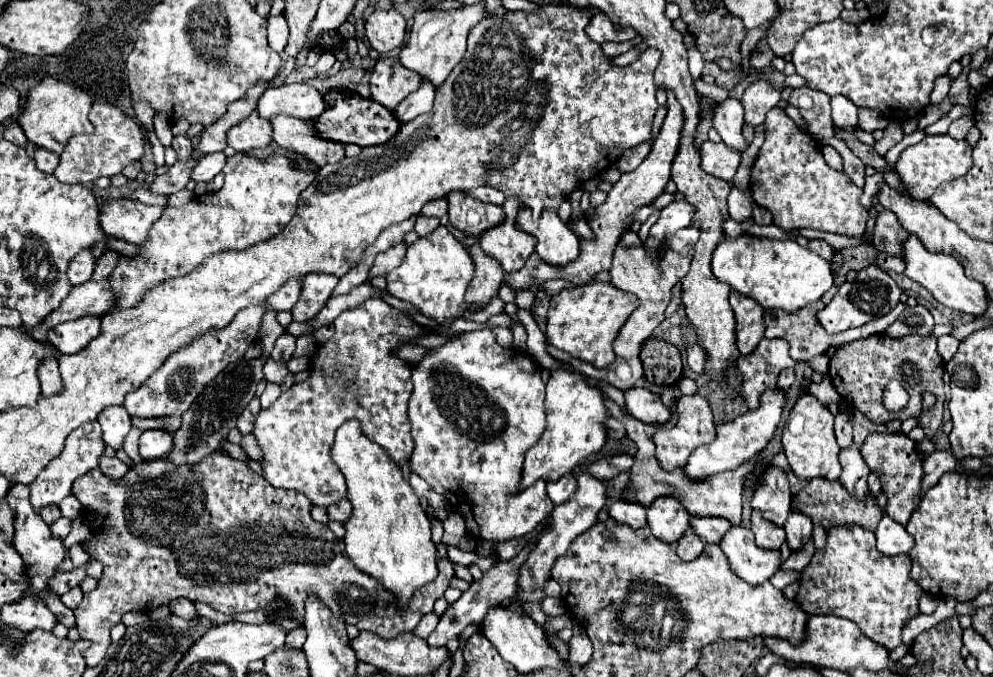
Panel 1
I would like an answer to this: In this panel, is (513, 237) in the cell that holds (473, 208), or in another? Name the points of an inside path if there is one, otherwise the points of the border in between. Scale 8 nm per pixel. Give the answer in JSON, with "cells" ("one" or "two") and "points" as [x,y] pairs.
{"cells":"two","points":[[468,236],[481,235],[484,231],[493,229],[494,227],[500,225],[500,223],[502,223],[502,221],[505,219],[502,206]]}

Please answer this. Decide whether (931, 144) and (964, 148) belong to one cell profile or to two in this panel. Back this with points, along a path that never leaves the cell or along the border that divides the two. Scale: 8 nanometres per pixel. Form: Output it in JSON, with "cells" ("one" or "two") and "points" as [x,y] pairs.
{"cells":"one","points":[[944,148]]}

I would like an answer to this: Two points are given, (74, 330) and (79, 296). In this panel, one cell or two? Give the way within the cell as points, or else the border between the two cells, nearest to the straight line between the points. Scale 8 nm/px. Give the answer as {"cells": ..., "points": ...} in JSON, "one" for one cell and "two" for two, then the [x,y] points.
{"cells":"two","points":[[47,342],[48,331],[56,327],[56,325],[61,325],[62,323],[67,323],[68,321],[77,321],[82,317],[101,316]]}

